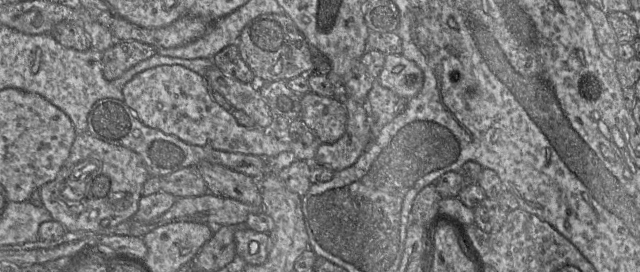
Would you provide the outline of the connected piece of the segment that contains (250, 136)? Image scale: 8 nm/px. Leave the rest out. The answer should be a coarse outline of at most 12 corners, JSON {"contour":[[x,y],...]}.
{"contour":[[160,65],[128,81],[144,125],[187,143],[286,158],[291,141],[240,125],[205,77]]}

